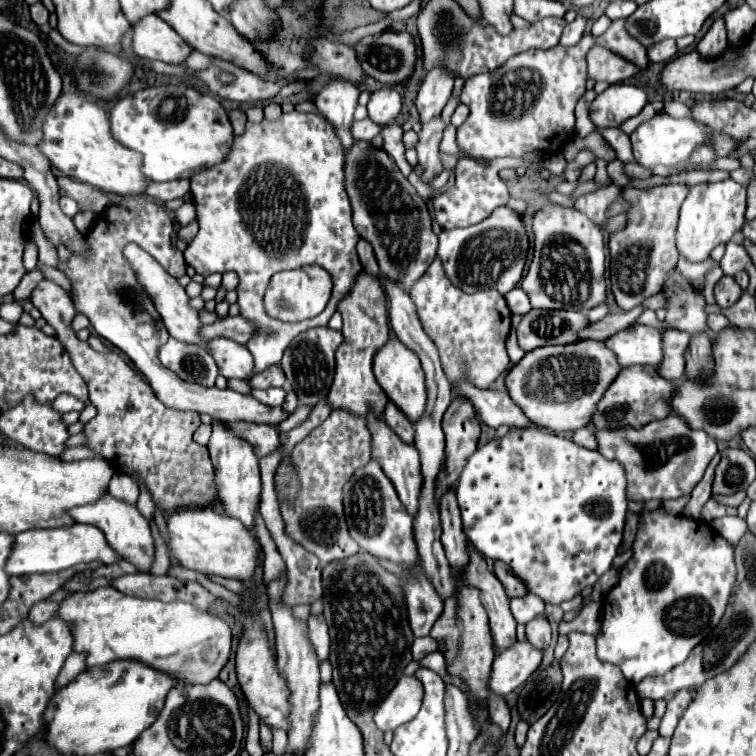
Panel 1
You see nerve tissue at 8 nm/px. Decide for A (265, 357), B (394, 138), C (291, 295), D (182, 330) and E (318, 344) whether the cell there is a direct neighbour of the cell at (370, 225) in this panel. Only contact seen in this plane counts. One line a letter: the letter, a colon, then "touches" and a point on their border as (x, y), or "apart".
A: touches (348, 197)
B: touches (394, 162)
C: apart
D: apart
E: apart

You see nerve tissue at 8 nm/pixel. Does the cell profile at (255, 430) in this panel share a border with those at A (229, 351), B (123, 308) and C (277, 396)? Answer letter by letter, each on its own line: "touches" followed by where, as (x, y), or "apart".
A: apart
B: touches (250, 421)
C: apart

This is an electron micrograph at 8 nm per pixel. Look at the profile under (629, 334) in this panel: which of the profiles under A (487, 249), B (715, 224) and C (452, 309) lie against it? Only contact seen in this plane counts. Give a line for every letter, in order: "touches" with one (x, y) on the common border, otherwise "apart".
A: apart
B: apart
C: apart

